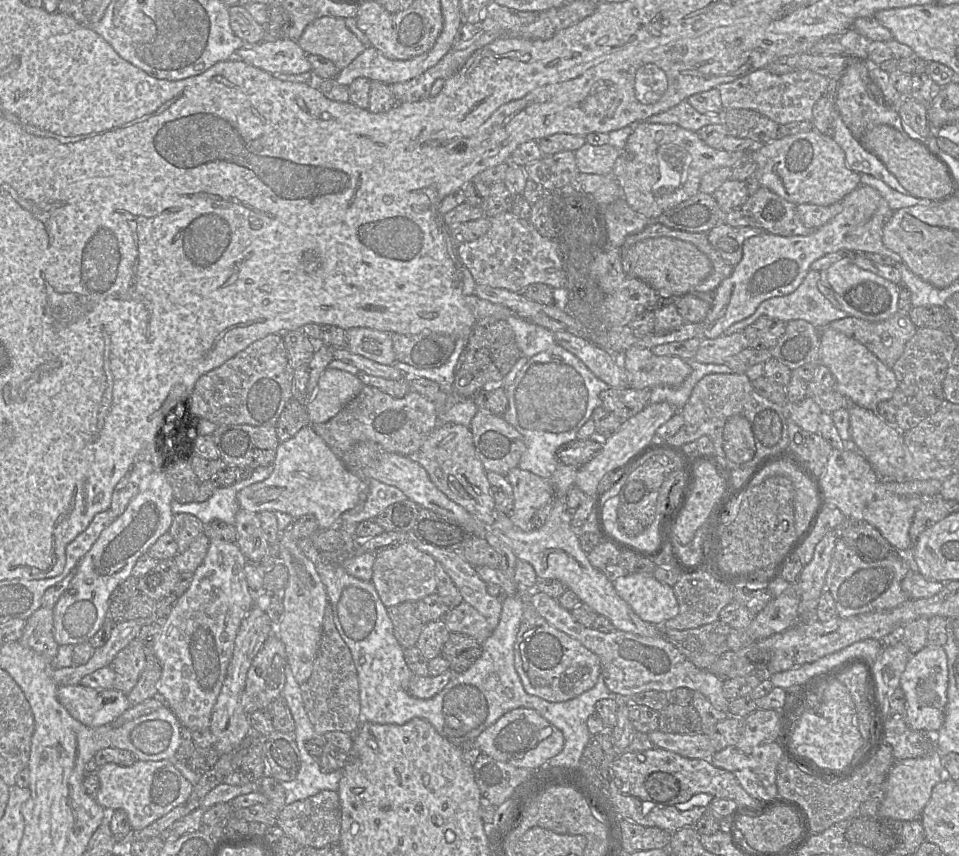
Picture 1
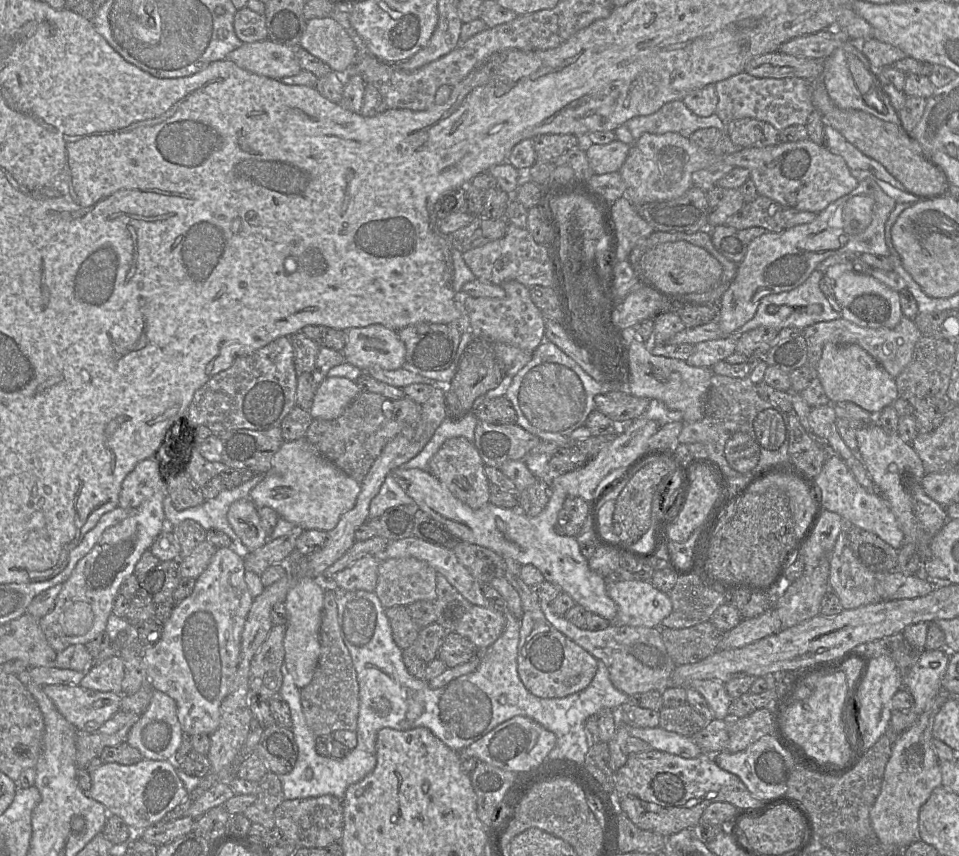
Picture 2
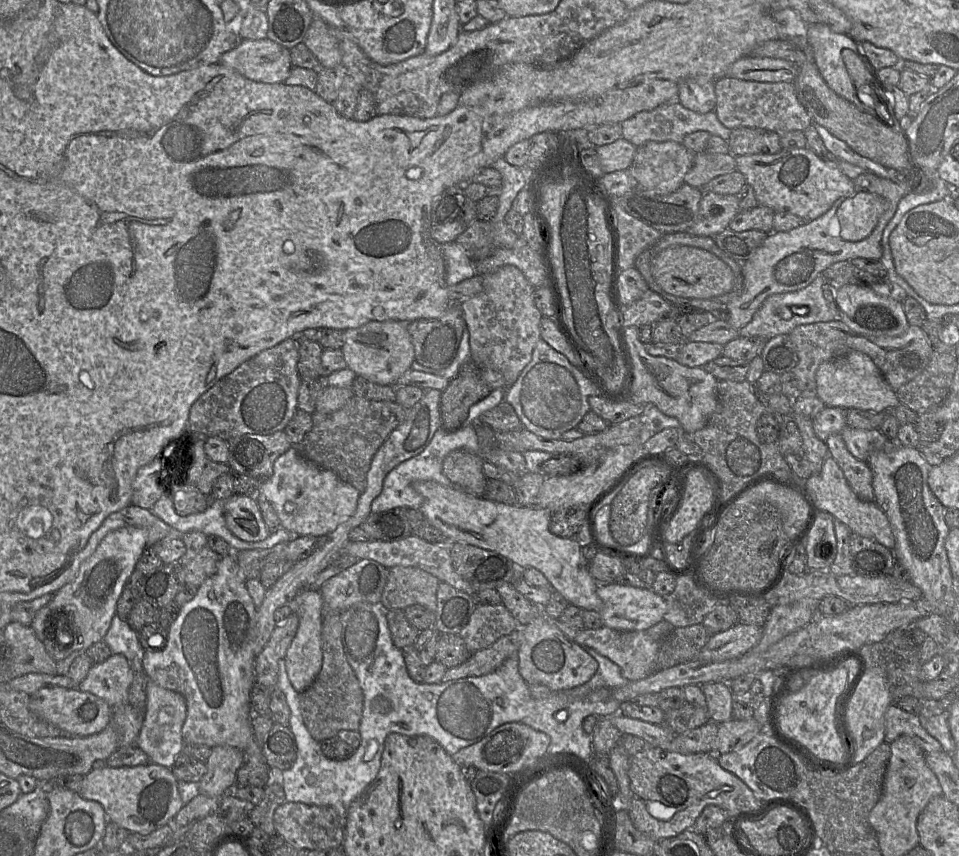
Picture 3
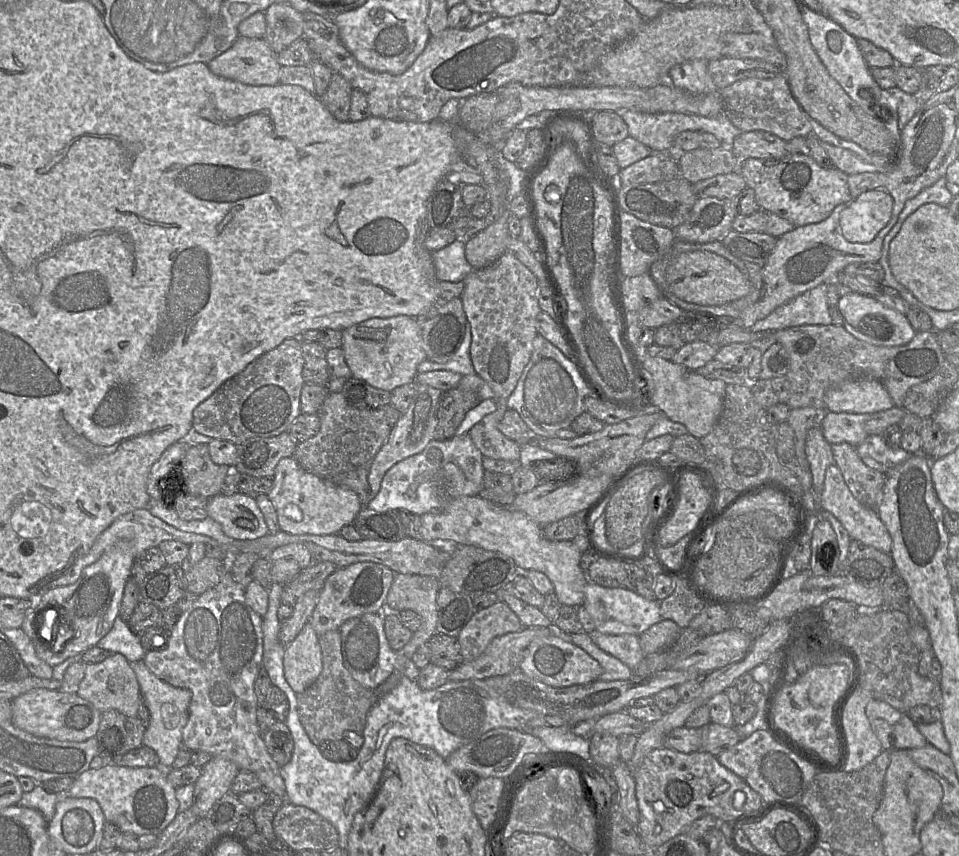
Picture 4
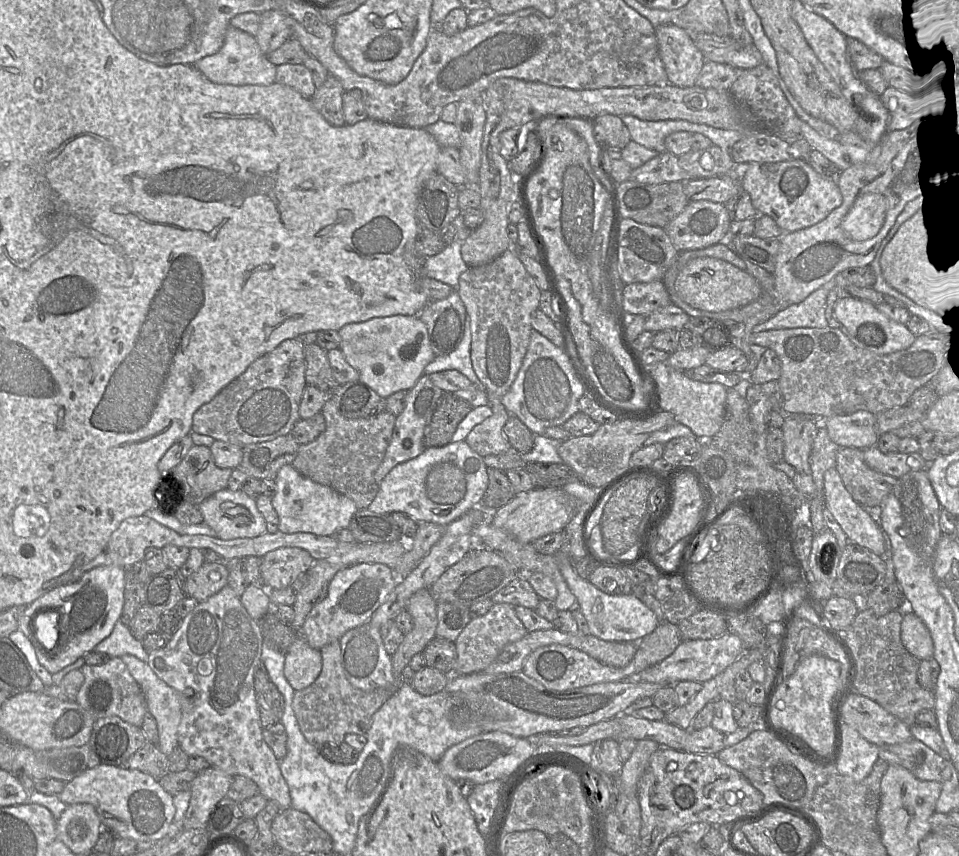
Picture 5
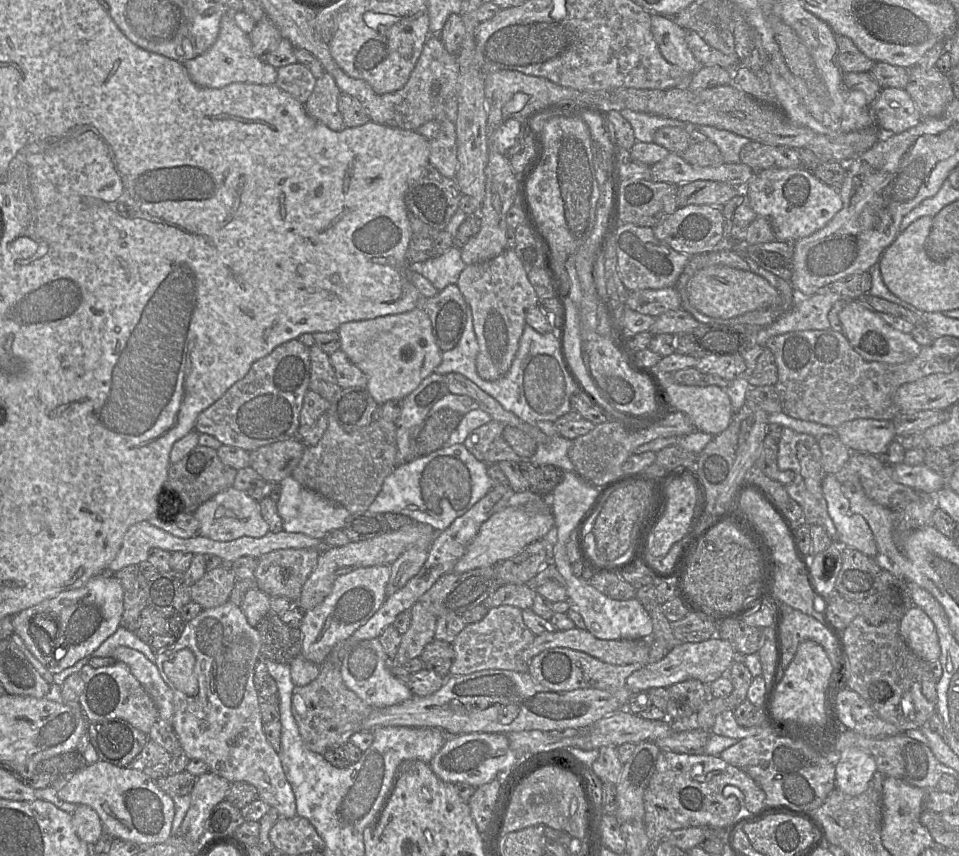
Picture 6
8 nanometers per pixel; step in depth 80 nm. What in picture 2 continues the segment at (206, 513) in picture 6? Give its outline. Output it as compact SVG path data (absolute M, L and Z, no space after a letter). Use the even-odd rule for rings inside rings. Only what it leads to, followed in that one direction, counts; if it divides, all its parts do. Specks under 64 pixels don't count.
M241 499L231 504L227 519L242 546L249 552L262 547L267 541L255 504L249 499Z

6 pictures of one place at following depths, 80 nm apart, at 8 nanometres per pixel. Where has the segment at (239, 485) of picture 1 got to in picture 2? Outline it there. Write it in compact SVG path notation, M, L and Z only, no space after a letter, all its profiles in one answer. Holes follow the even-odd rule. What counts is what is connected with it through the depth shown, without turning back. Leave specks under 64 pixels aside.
M255 474L250 480L238 487L223 489L215 498L204 501L201 505L186 510L175 509L171 497L166 494L163 500L163 510L167 527L171 529L184 520L198 522L206 531L219 530L232 541L232 547L243 549L239 537L228 522L227 513L232 503L249 498L250 491L263 479L265 474Z

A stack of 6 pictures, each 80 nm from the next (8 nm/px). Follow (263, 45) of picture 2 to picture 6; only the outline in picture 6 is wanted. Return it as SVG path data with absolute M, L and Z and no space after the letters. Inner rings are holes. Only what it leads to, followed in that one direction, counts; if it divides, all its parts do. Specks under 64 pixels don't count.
M231 13L222 16L215 43L203 54L183 63L190 79L205 88L222 88L232 83L272 85L277 80L277 69L255 56L249 34L234 22Z

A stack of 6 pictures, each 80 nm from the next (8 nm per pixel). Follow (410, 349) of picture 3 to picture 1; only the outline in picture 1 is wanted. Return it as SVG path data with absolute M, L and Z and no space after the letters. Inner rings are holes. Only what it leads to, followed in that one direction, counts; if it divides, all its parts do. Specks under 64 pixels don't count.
M352 328L346 330L348 349L374 362L393 366L396 355L391 333L371 328Z

